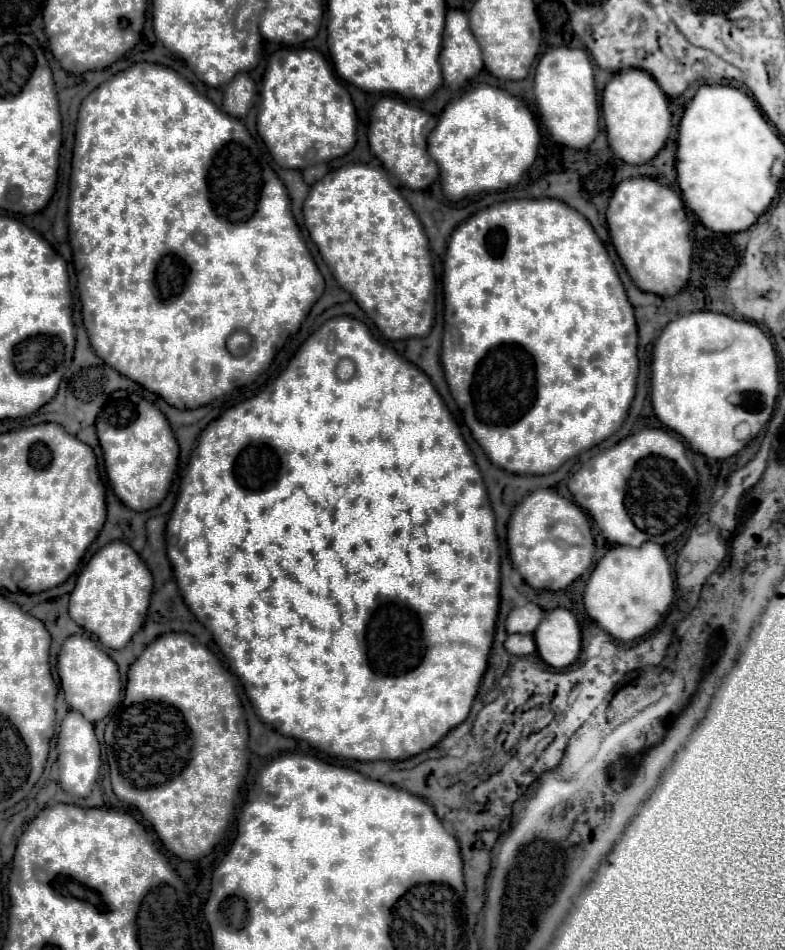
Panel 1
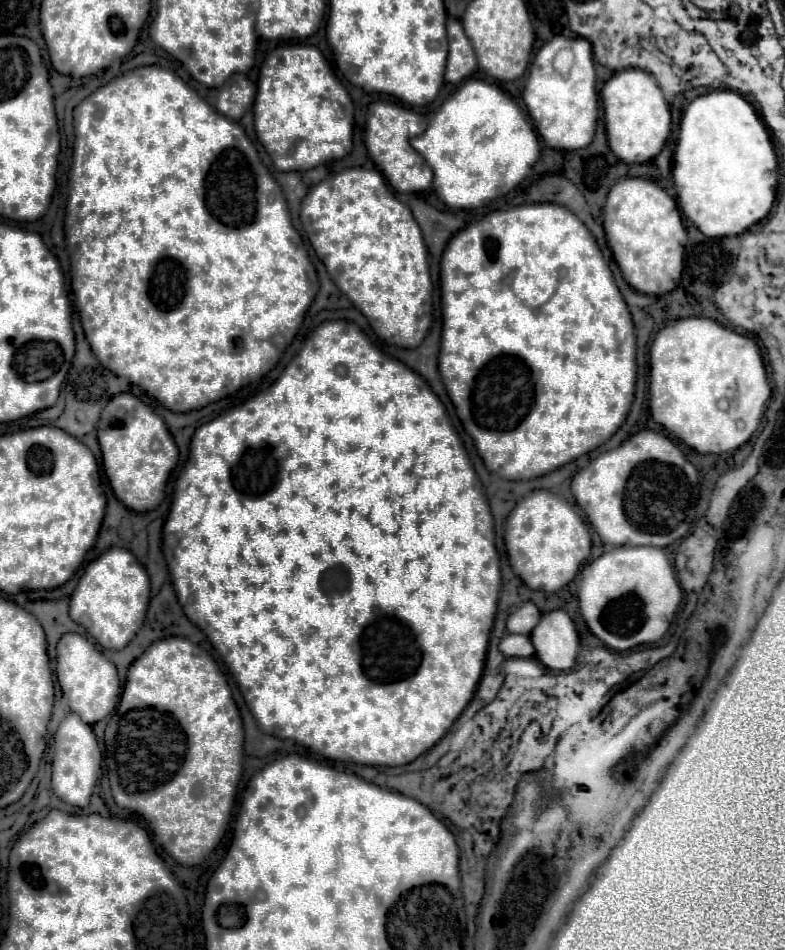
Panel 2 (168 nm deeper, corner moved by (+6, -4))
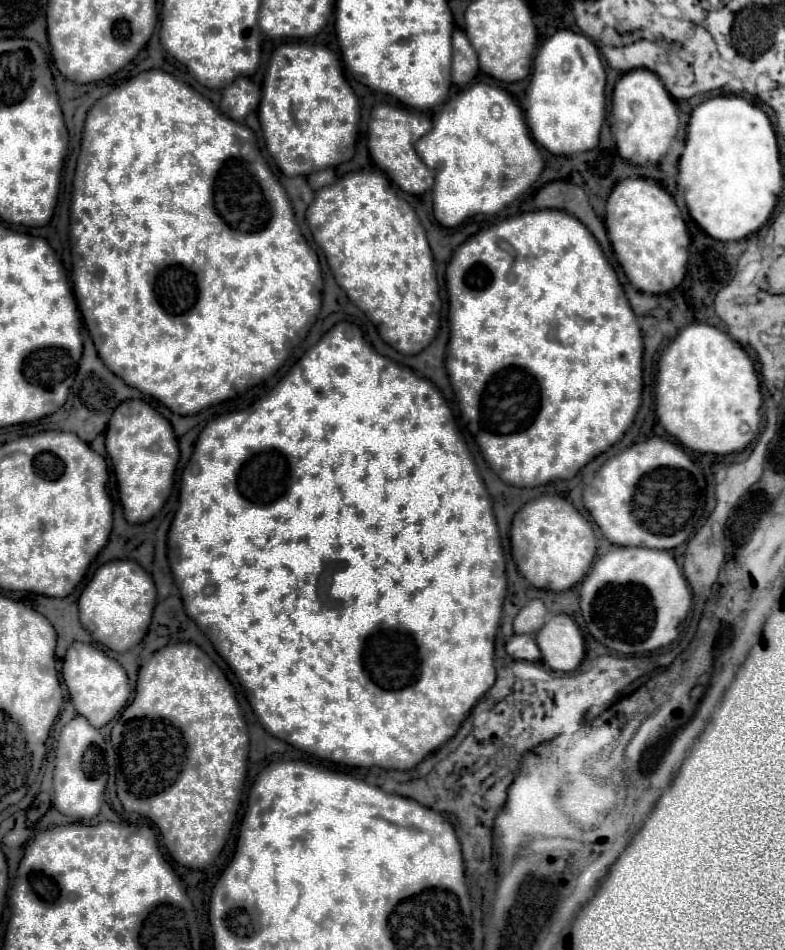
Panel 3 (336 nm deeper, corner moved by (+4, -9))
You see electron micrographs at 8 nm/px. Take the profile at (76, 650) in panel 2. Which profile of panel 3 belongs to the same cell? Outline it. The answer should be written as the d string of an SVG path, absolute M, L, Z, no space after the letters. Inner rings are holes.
M79 641L69 645L65 659L63 659L61 675L69 689L75 711L79 715L83 715L97 729L107 725L121 709L125 709L125 705L129 701L131 689L129 689L129 679L127 679L125 669L115 659L107 657L95 645L79 643Z

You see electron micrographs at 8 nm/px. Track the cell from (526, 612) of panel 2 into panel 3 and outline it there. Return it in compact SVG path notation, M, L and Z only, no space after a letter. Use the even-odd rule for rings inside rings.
M533 599L517 613L517 617L513 621L513 629L517 635L525 635L525 633L529 635L529 633L539 631L539 627L543 627L545 619L547 619L547 609L545 609L543 601Z

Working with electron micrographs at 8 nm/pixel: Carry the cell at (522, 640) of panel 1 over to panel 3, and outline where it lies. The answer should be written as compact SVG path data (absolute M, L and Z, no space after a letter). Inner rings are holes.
M513 635L507 645L505 645L507 655L513 659L523 659L523 661L539 661L539 647L535 643L533 635Z

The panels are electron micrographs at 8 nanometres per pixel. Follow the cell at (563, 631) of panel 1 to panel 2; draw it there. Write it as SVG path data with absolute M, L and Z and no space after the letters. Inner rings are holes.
M553 610L541 618L531 634L537 660L551 670L569 670L575 662L579 636L573 620L563 610Z

